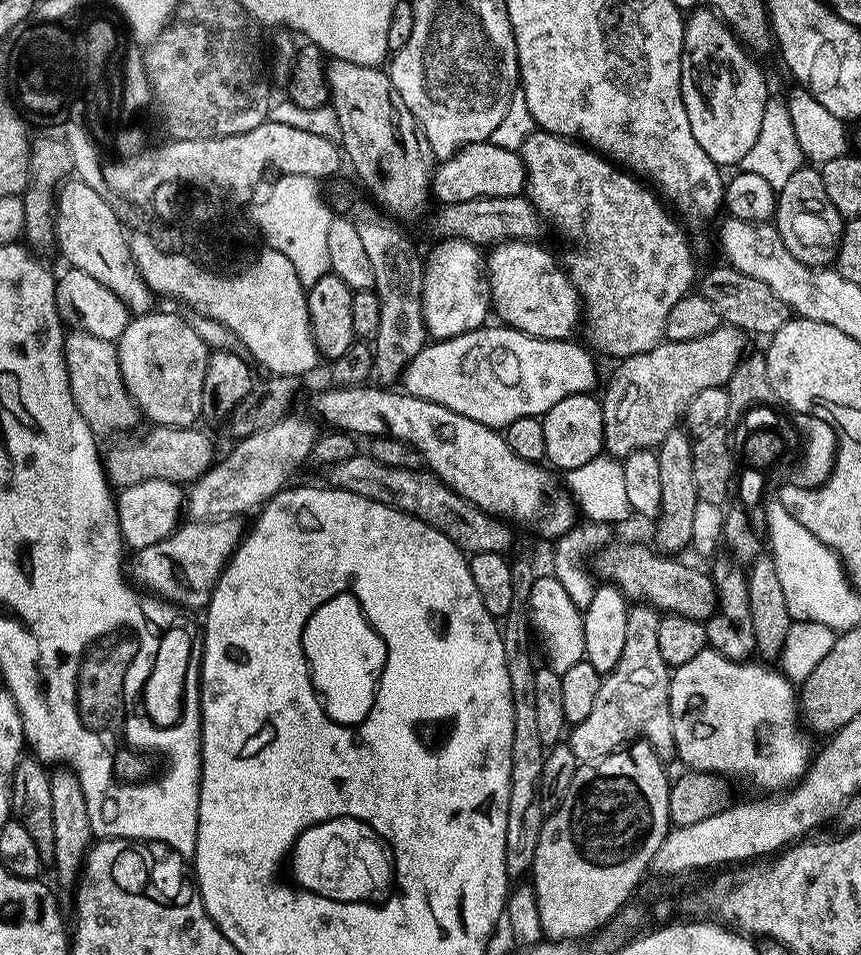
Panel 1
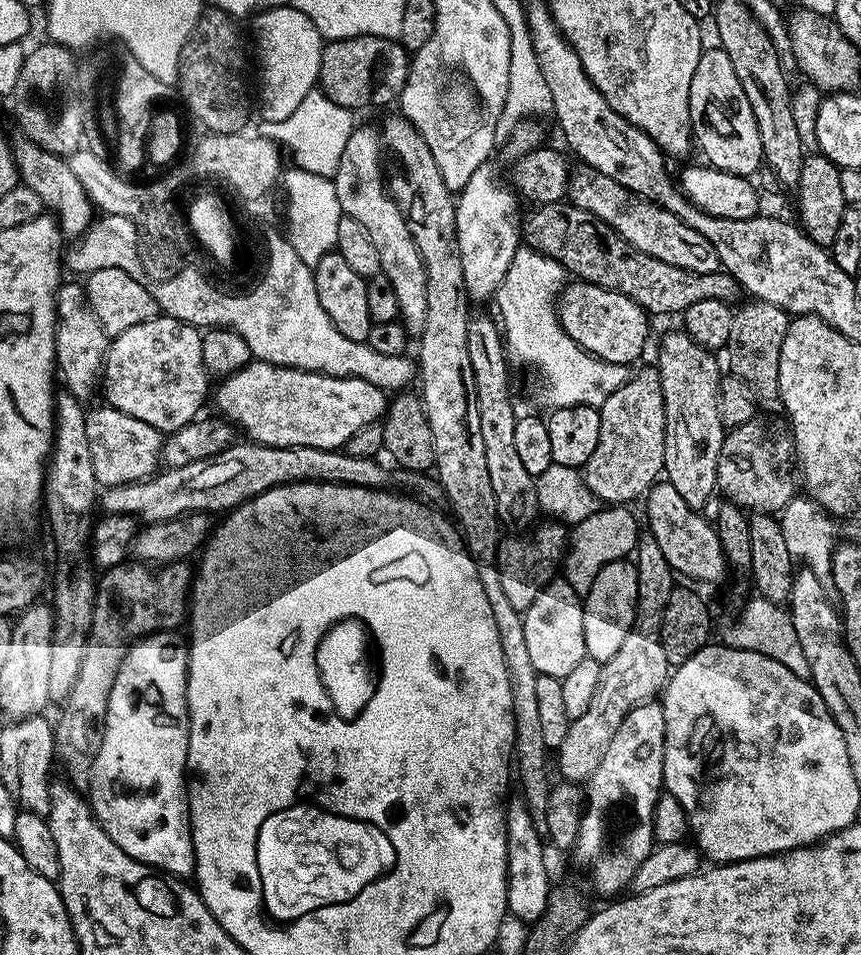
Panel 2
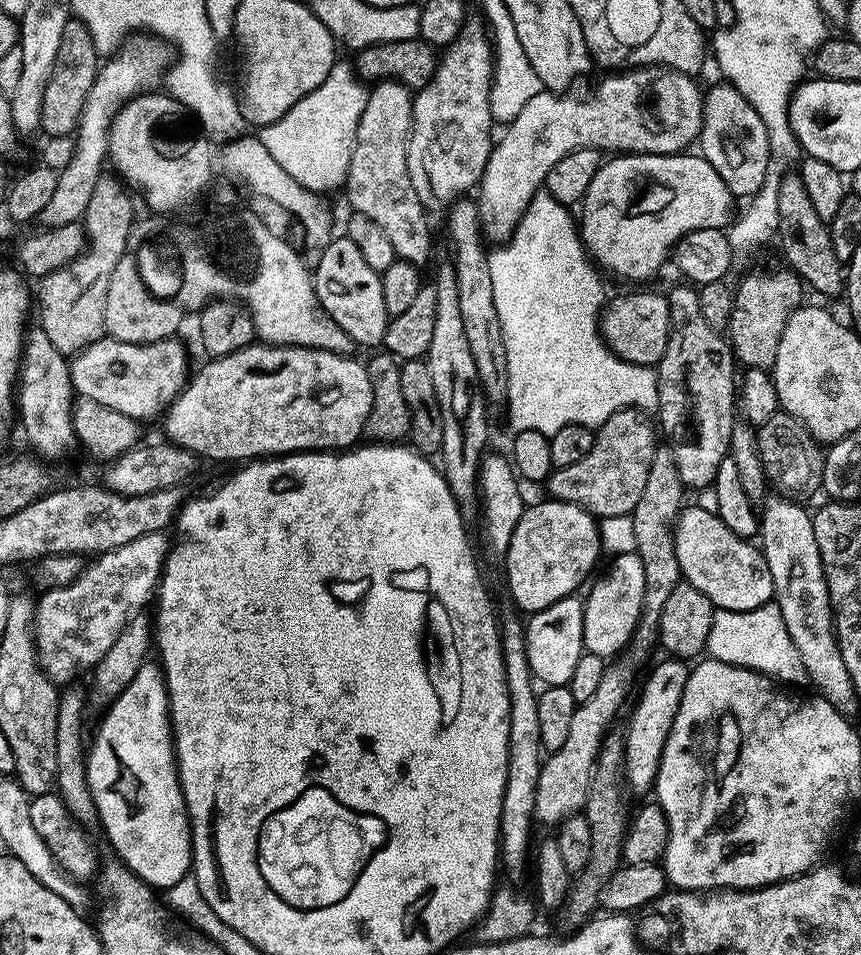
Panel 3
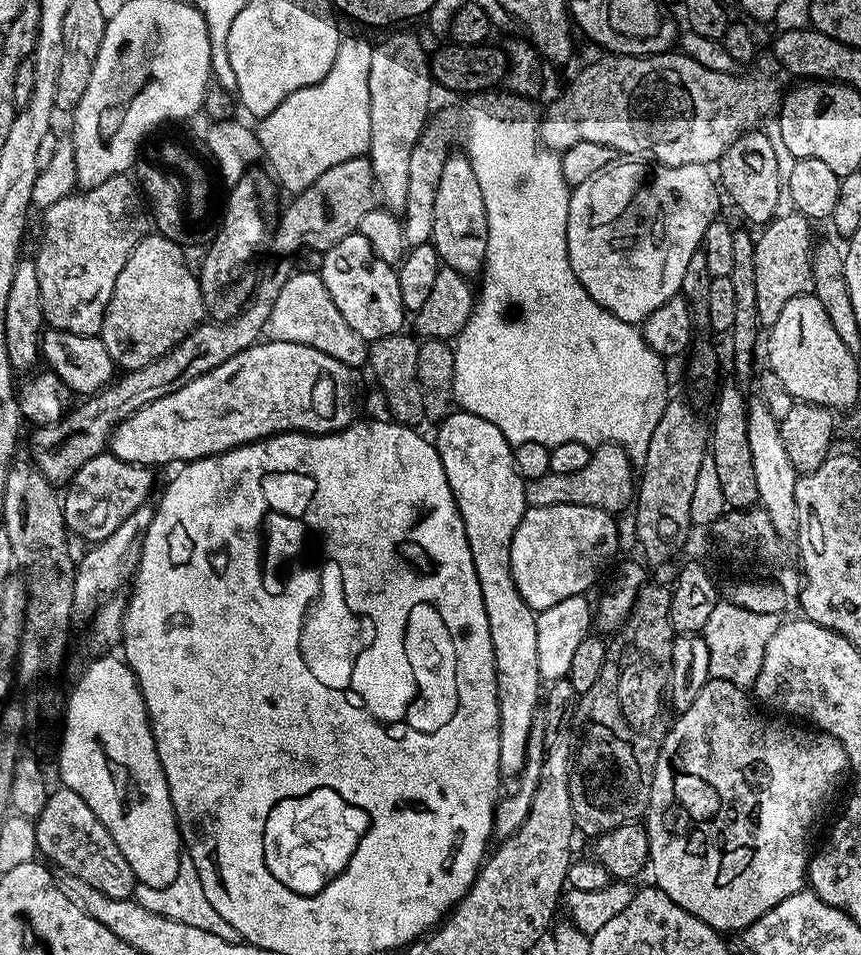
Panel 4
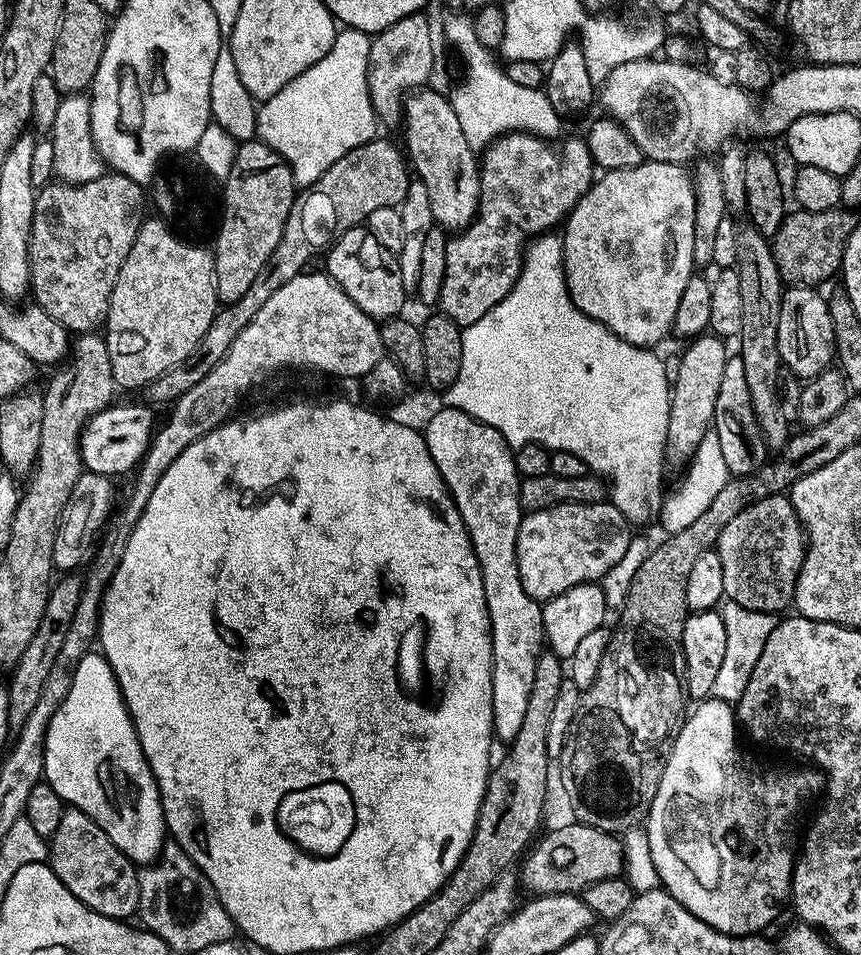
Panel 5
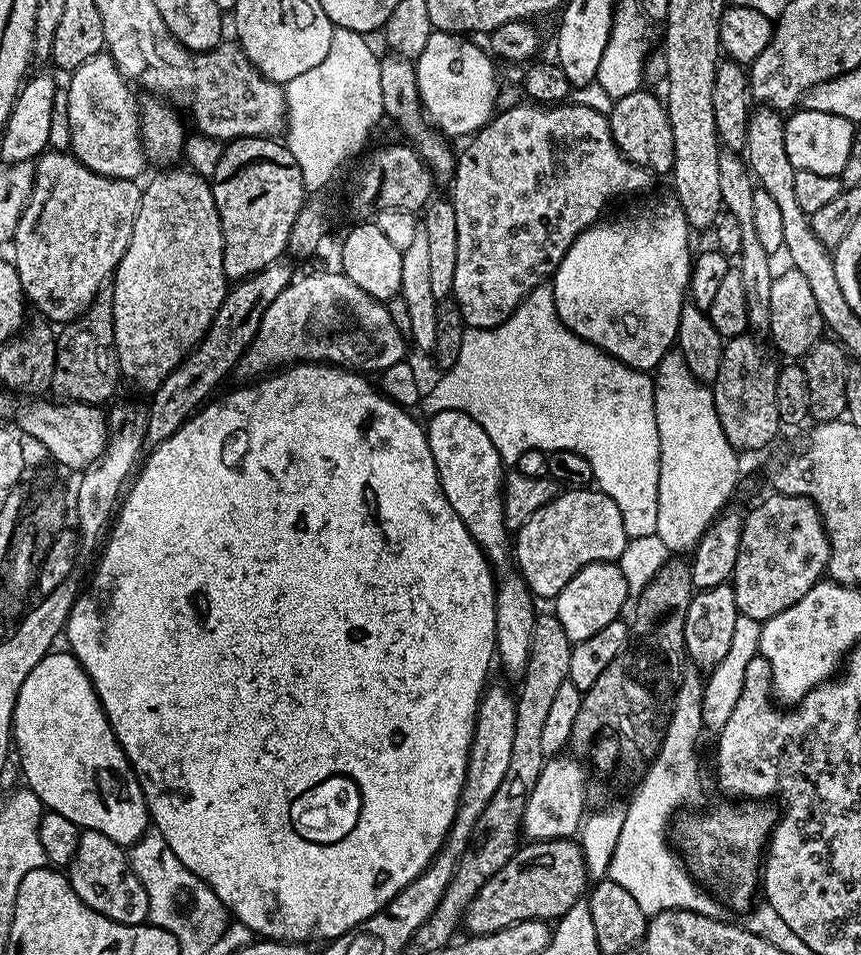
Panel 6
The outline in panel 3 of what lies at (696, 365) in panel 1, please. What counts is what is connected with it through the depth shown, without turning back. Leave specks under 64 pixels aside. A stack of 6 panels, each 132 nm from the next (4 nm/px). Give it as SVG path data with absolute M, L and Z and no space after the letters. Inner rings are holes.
M623 408L595 429L596 441L590 454L574 462L574 466L557 468L546 481L547 495L554 500L570 502L597 518L631 516L642 498L646 477L650 475L650 462L658 447L657 429L639 408Z

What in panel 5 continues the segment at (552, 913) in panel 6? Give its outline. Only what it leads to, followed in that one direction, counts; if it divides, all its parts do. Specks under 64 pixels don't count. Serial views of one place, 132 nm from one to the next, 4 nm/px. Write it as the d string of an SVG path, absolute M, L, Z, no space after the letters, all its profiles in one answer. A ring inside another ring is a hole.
M579 822L571 823L546 833L544 837L541 835L531 845L530 851L523 857L524 865L518 868L518 880L523 891L525 888L532 896L549 896L559 892L580 894L586 886L602 882L602 878L614 878L623 873L624 846L619 835Z

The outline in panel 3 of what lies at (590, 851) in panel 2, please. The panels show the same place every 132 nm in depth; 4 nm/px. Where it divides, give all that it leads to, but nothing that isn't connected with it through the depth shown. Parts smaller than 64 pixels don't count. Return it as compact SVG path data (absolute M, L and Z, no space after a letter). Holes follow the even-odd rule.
M679 658L663 659L653 666L652 673L645 678L640 697L636 700L636 709L628 720L628 732L623 733L624 779L631 791L632 788L636 792L644 792L647 788L649 791L655 785L662 750L666 746L668 732L674 726L674 718L682 702L682 690L686 690L689 665Z

